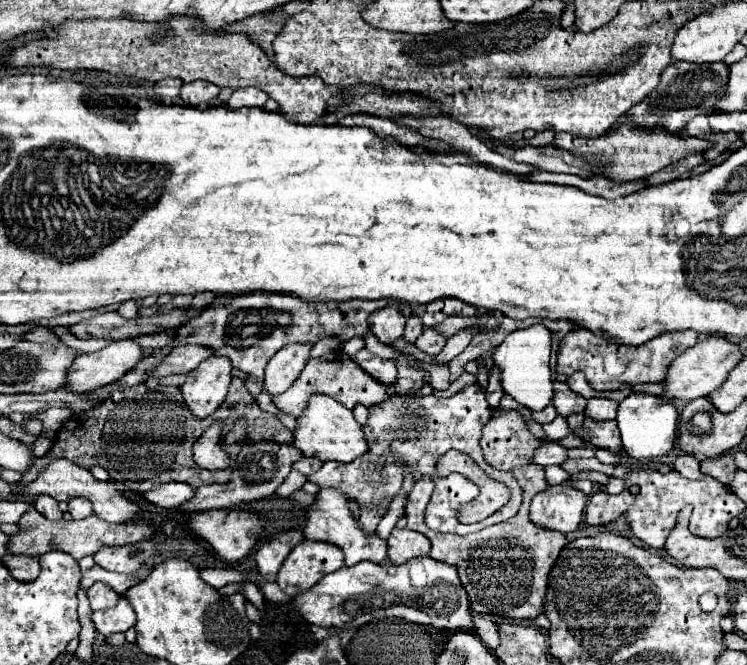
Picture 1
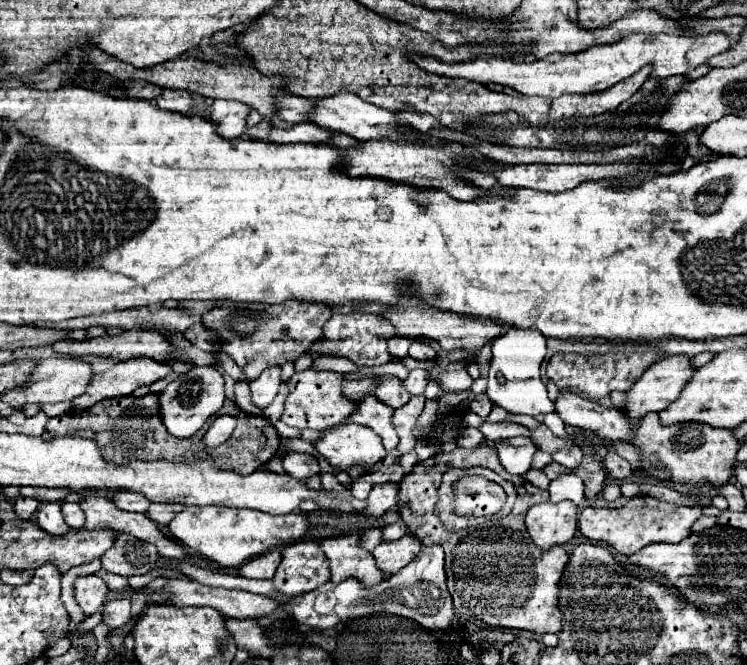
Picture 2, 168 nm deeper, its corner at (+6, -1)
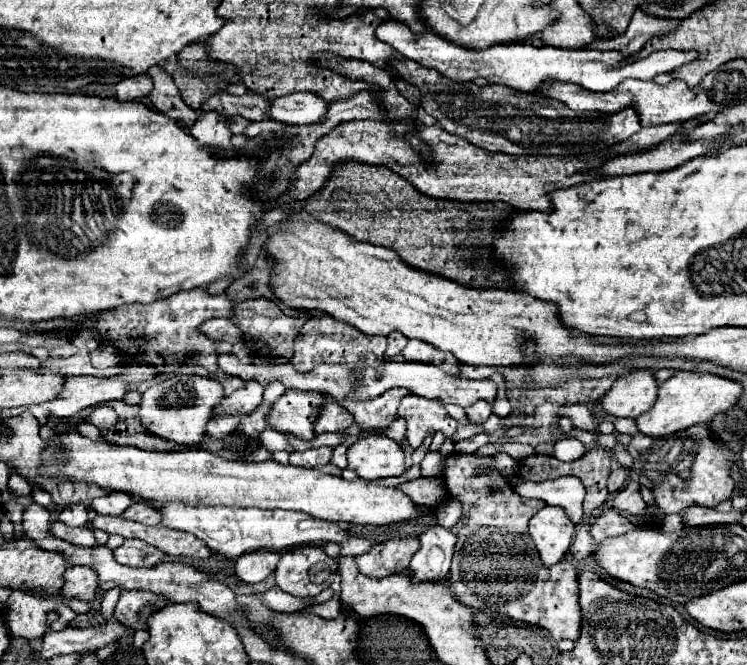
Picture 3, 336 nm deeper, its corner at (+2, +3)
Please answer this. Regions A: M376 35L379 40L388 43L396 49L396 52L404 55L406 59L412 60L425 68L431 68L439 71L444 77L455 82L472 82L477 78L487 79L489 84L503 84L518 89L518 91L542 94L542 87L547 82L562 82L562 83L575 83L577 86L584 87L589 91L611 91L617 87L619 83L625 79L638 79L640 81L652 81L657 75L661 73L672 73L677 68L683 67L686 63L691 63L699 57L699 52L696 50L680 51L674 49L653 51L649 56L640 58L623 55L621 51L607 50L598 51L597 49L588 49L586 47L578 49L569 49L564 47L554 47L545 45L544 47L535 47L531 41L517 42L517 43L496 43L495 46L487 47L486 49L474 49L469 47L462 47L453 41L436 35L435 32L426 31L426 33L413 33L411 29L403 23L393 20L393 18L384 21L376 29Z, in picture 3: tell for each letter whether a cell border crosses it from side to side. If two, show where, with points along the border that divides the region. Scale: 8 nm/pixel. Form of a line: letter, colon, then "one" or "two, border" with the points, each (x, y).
A: one

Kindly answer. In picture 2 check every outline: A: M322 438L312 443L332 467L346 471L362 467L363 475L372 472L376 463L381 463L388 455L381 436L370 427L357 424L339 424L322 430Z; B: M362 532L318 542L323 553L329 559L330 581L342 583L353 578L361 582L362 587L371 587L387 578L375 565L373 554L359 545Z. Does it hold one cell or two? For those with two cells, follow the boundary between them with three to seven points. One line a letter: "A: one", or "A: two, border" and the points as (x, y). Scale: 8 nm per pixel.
A: one
B: one

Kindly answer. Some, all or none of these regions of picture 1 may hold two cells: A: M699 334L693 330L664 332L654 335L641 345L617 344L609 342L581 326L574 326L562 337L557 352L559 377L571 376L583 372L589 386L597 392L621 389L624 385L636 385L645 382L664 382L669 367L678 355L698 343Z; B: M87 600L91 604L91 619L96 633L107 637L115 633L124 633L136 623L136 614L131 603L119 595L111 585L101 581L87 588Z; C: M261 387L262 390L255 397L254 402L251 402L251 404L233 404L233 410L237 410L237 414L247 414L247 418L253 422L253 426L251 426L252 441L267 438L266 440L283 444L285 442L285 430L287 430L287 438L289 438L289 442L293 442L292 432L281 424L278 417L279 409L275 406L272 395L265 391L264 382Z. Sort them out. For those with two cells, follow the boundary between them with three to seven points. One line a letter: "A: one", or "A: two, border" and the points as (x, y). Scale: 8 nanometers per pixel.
A: one
B: two, border (122, 597), (113, 607), (92, 611)
C: two, border (256, 401), (262, 409), (277, 416)

